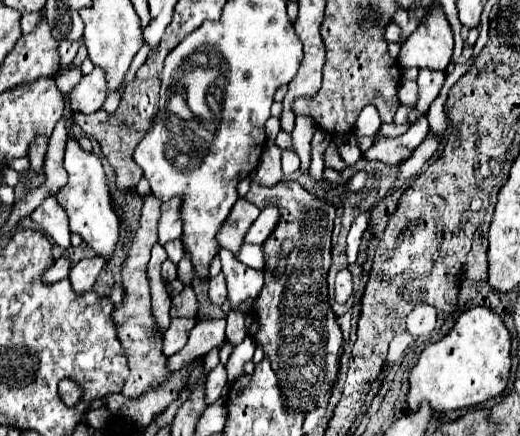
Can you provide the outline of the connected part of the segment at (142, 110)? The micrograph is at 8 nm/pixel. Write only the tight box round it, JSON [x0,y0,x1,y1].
[73,78,159,190]

